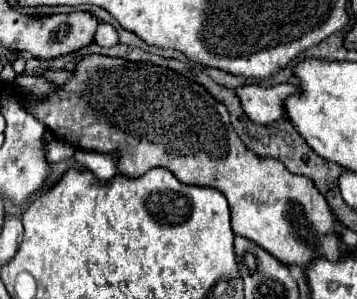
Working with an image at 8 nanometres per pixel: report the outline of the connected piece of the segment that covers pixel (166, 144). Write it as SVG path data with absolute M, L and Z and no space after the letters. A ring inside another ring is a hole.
M90 54L76 64L70 82L56 86L46 96L36 98L16 92L16 100L36 120L40 120L56 136L56 140L80 150L116 154L116 168L122 176L140 178L150 168L162 166L184 184L220 190L230 206L232 230L238 236L250 238L284 264L296 264L304 268L318 256L324 256L332 262L340 258L340 240L334 226L336 218L314 182L306 176L288 172L288 168L276 158L262 158L248 150L234 132L226 106L214 100L214 96L210 96L202 84L192 82L170 68Z

